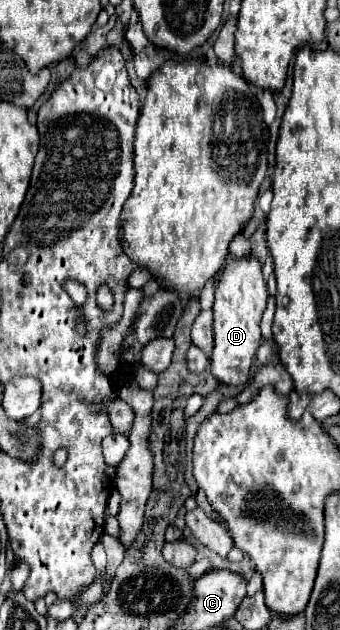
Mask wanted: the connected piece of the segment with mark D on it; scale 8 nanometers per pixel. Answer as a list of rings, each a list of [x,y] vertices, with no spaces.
[[[228,256],[222,268],[222,274],[216,280],[214,292],[214,350],[210,356],[210,370],[218,382],[240,386],[250,380],[252,358],[262,342],[260,334],[260,318],[266,310],[268,288],[262,276],[262,264],[256,256],[234,258]]]

